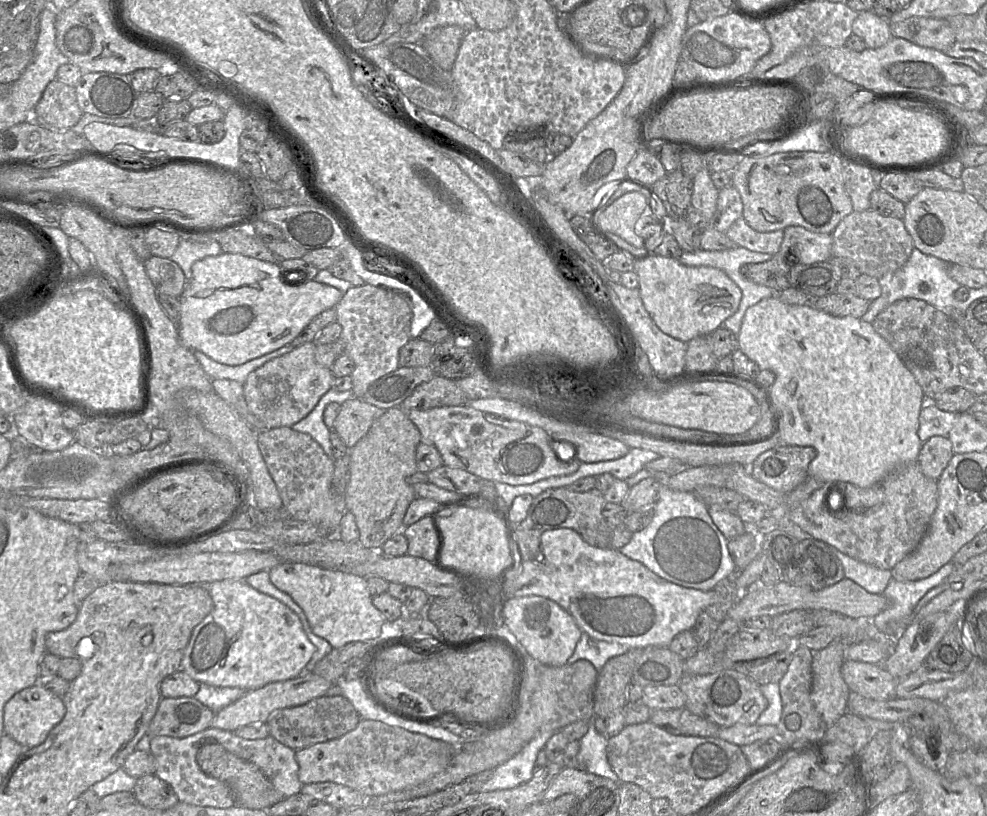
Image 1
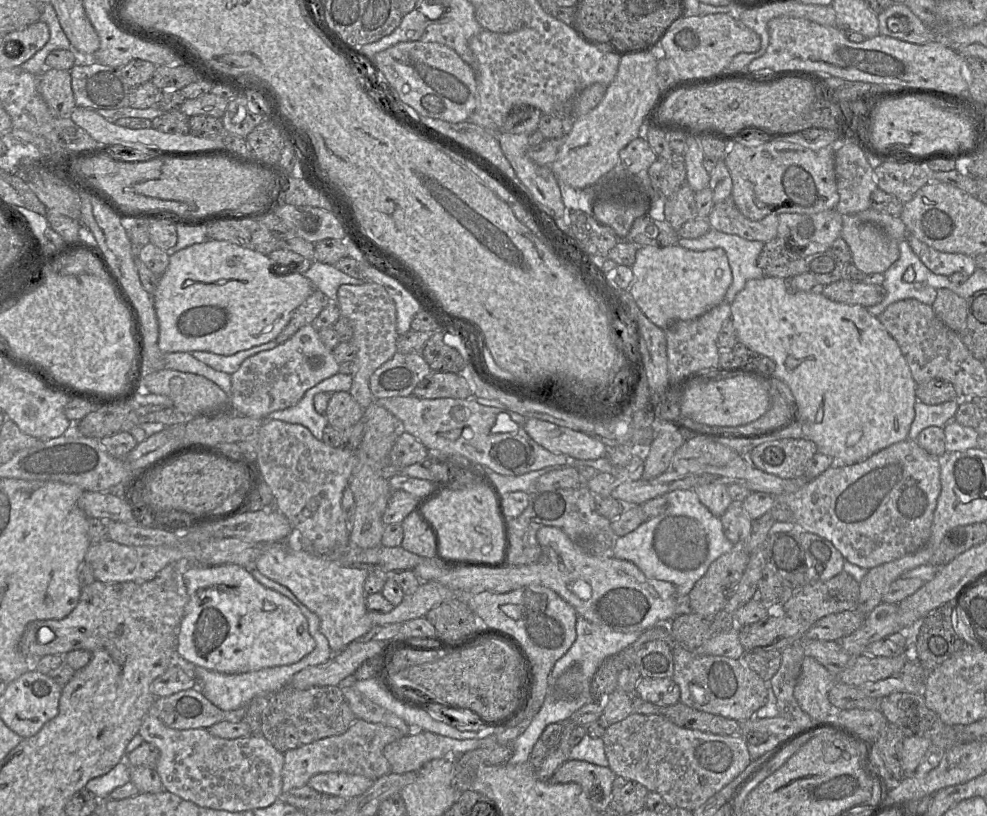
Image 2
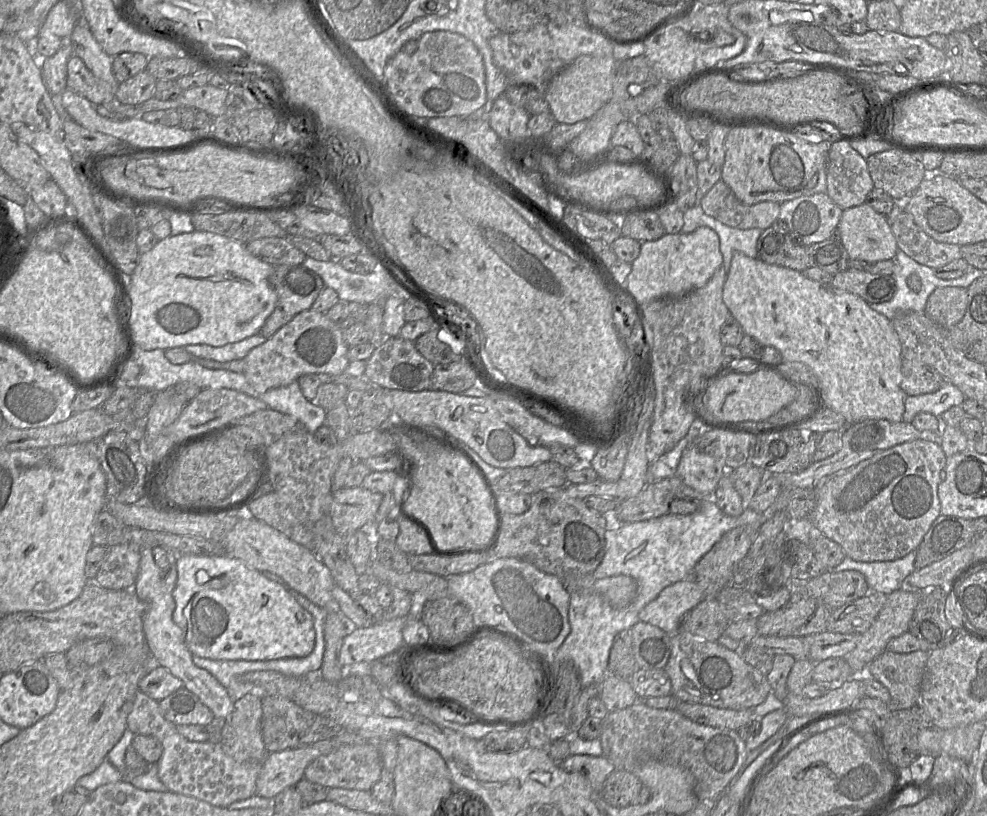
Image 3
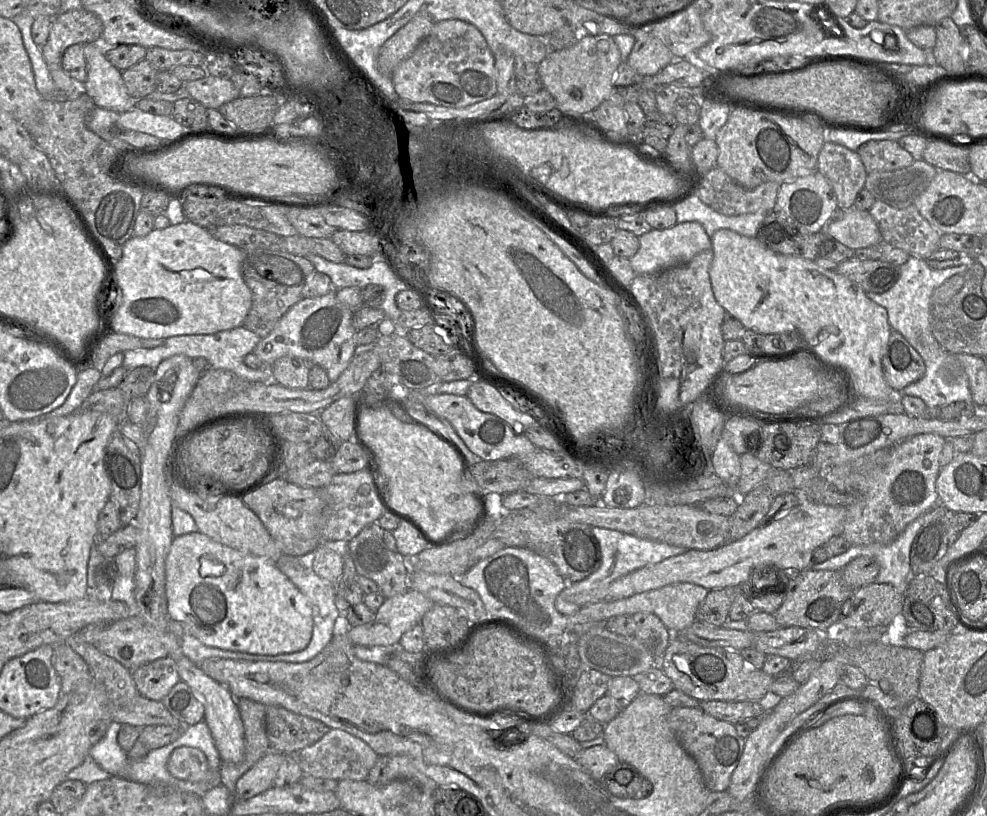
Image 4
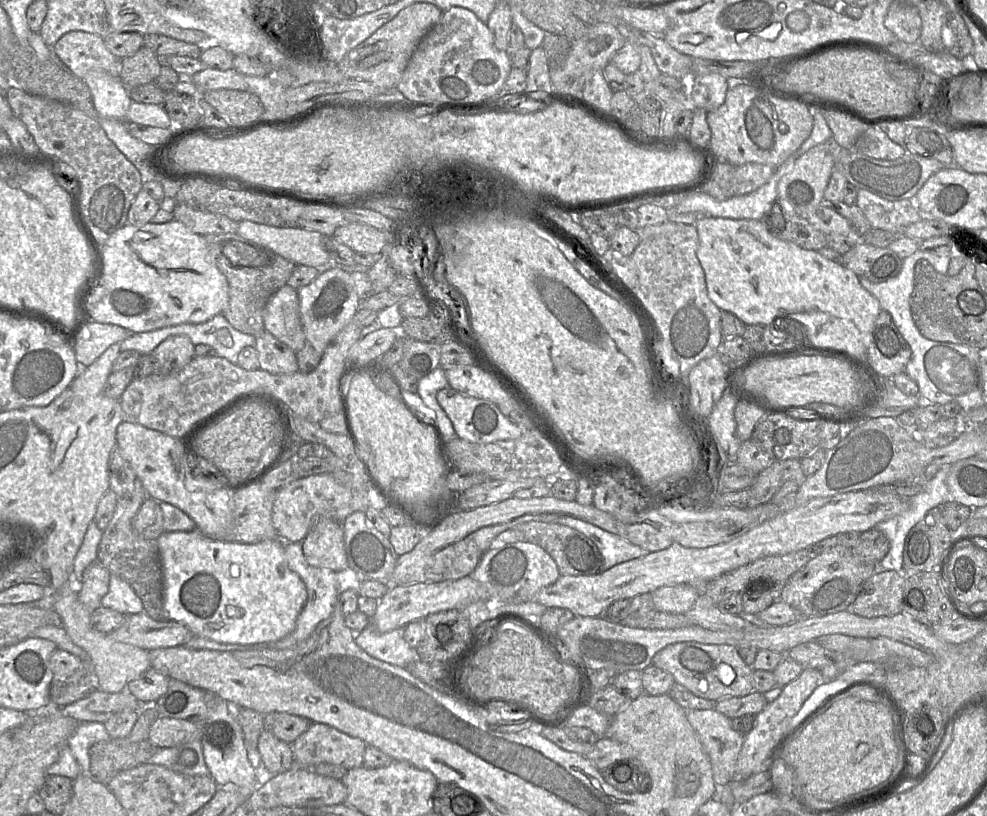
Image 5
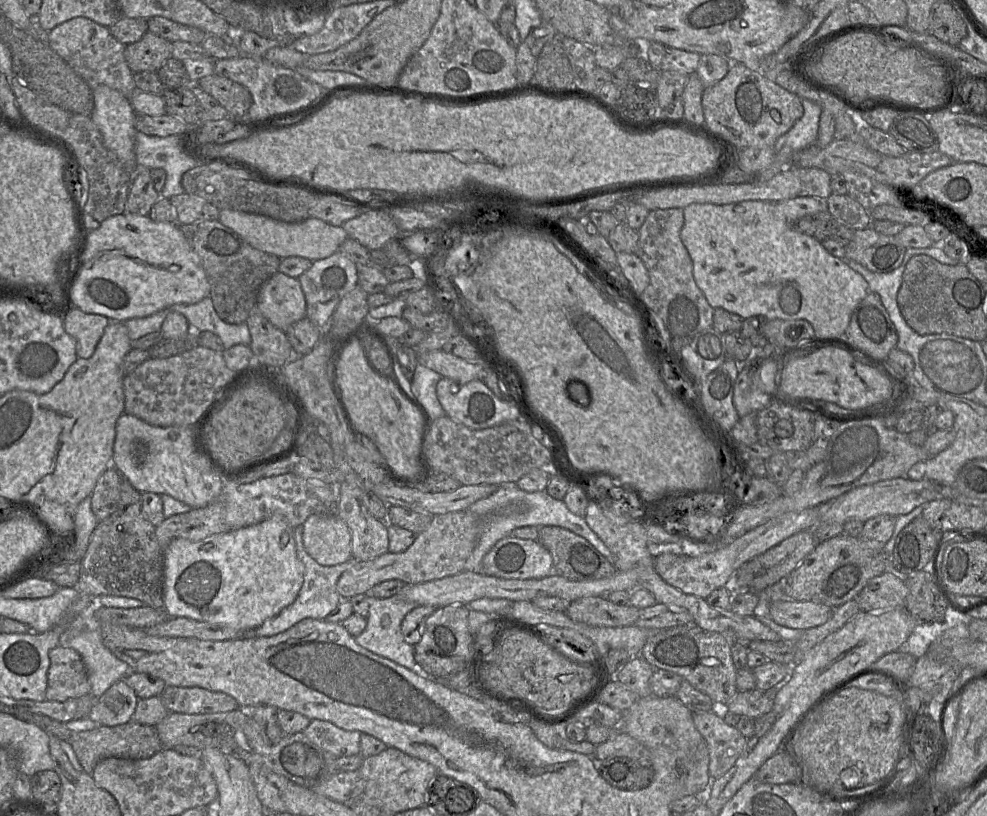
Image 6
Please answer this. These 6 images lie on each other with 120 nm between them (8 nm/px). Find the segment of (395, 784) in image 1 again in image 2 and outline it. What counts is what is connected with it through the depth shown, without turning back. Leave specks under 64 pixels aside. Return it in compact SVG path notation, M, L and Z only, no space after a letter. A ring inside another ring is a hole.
M356 718L349 729L341 735L326 737L288 750L284 753L282 769L283 793L306 785L312 776L319 773L343 772L365 776L374 781L392 773L383 750L386 745L403 736L396 728Z

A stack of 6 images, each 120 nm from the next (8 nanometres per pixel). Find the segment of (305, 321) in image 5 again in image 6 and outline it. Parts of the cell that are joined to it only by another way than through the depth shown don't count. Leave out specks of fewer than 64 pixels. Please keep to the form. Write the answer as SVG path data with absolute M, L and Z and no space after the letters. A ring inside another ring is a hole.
M340 251L312 261L311 267L299 278L307 307L308 317L321 330L325 329L340 300L358 284L357 264Z

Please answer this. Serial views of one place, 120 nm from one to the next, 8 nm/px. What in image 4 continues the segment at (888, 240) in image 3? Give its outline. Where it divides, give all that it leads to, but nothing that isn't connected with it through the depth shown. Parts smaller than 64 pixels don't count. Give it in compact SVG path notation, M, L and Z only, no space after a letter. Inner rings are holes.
M848 208L840 219L832 217L824 225L822 232L828 233L843 245L853 249L863 249L883 241L879 227L869 211Z

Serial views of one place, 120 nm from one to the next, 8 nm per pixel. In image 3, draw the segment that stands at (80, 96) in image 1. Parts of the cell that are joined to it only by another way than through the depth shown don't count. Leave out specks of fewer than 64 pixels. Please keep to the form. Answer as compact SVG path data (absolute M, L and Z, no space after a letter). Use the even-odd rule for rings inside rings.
M76 55L67 63L67 89L85 97L93 105L107 105L115 101L119 83L100 80L86 67Z

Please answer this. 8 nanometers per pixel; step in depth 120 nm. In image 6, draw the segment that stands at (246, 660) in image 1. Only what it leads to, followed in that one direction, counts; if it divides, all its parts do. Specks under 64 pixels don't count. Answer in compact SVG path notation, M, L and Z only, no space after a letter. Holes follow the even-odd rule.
M282 515L200 541L173 539L164 551L164 606L169 618L186 617L236 630L251 630L291 605L303 585L305 566L296 551L294 528Z

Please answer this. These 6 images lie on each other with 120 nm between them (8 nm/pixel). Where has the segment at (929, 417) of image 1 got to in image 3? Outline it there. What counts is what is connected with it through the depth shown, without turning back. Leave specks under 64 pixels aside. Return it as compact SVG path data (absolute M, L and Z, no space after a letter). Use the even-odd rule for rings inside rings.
M944 382L936 392L907 396L902 421L912 423L914 417L921 412L930 413L940 418L951 407L961 406L965 398L964 394L956 386Z

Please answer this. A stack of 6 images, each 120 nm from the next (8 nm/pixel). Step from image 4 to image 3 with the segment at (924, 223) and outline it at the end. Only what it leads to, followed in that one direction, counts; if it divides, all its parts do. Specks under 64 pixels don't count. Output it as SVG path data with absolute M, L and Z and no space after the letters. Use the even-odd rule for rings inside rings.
M896 202L886 219L898 249L917 263L936 270L962 258L961 246L937 242L928 236L915 223L913 216L905 211L903 202Z

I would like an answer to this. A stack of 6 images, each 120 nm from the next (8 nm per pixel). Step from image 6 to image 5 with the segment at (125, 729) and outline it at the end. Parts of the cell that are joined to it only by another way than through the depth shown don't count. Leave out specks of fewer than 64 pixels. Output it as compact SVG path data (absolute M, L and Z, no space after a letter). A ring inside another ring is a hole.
M129 738L97 742L89 749L90 776L107 785L119 772L145 763L159 749L148 740L134 742Z

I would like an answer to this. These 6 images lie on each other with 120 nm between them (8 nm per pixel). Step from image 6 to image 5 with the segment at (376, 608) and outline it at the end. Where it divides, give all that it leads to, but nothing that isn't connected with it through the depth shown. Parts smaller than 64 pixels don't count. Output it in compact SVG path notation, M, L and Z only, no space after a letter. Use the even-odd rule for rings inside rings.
M372 625L355 633L355 642L367 654L386 663L406 668L417 658L416 649L404 638L404 627L381 633Z

